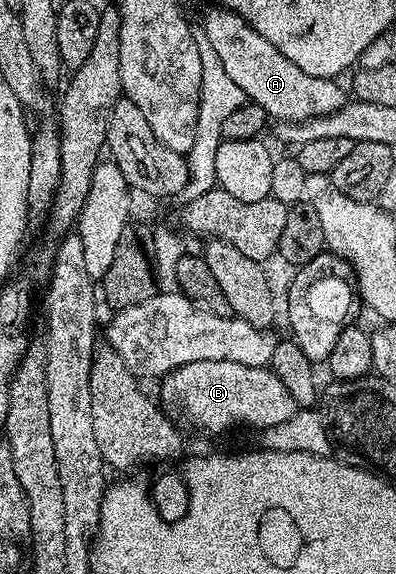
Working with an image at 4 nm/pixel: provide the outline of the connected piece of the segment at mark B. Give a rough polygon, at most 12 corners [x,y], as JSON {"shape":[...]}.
{"shape":[[191,361],[160,383],[191,422],[256,429],[299,410],[269,367]]}

